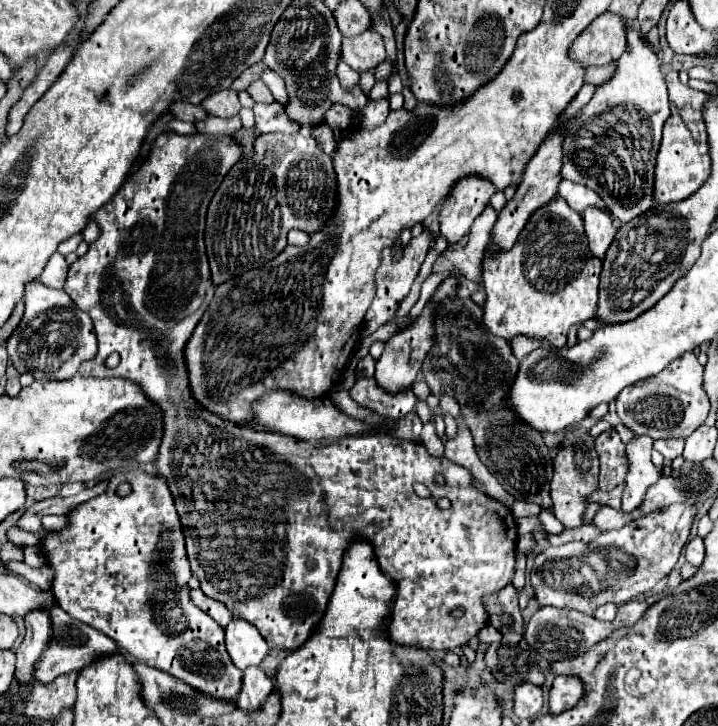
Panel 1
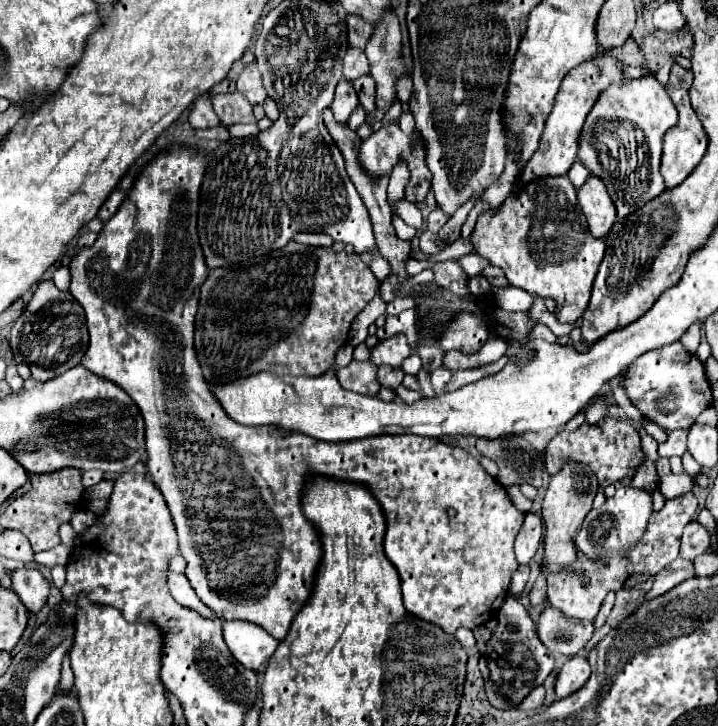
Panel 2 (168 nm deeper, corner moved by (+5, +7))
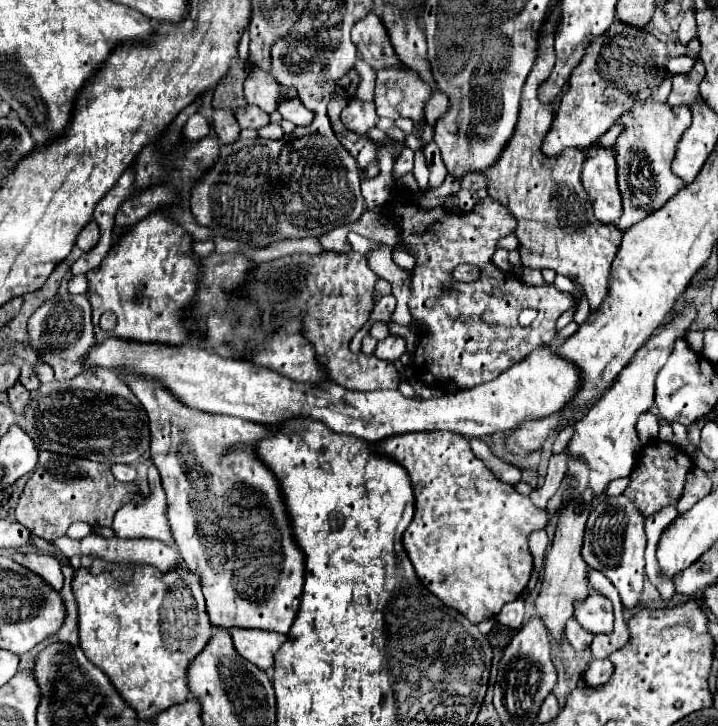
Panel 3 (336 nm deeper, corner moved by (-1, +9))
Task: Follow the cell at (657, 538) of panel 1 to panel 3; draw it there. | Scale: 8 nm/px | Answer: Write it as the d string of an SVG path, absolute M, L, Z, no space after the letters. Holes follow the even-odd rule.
M593 589L585 599L585 605L577 605L575 617L579 625L591 633L611 633L613 631L613 605L607 597L597 595Z

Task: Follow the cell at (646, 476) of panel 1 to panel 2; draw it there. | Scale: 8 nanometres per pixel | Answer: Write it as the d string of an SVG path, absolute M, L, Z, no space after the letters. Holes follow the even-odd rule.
M619 487L615 491L615 495L611 499L607 499L607 503L595 511L591 511L585 521L583 527L579 529L579 533L573 537L573 543L577 549L581 549L585 555L589 555L591 559L601 557L603 553L611 551L611 549L625 549L625 547L633 547L649 521L649 515L653 511L653 503L651 503L651 495L645 489L635 489L635 487Z

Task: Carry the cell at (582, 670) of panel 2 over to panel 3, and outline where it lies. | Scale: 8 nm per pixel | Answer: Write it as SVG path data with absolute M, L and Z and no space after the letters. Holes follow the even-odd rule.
M605 659L605 661L591 661L589 669L585 671L587 685L589 687L597 687L597 685L607 683L611 679L611 675L613 675L613 669L615 669L615 665L609 659Z

